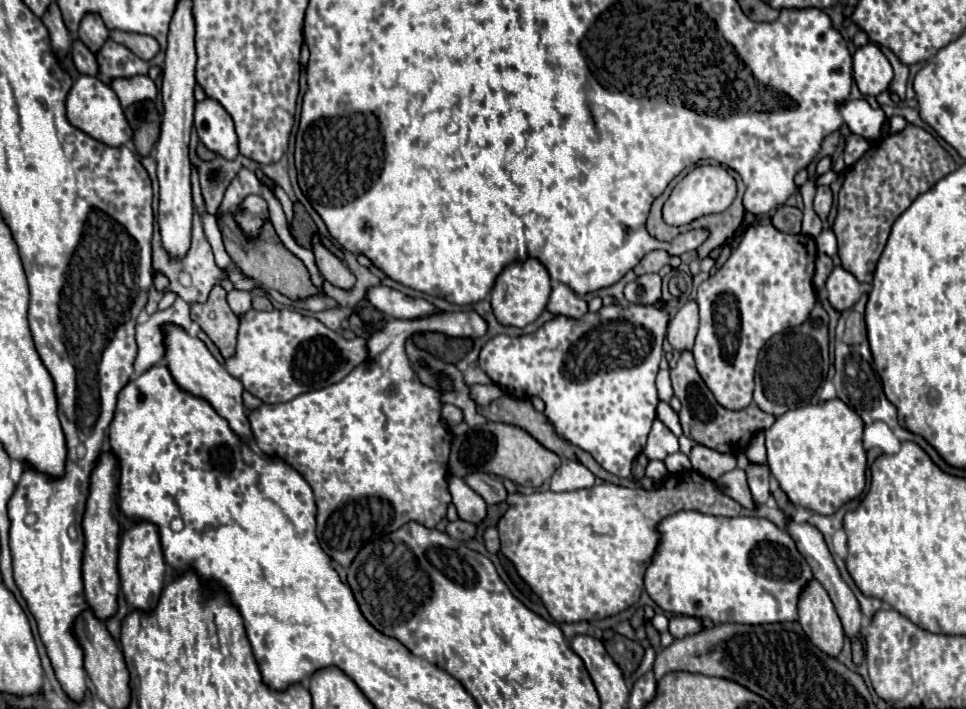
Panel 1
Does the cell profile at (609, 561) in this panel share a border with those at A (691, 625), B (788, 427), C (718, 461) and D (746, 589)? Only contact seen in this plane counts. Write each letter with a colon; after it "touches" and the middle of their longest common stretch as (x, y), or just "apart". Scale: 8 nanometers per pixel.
A: apart
B: apart
C: touches (703, 475)
D: touches (659, 533)

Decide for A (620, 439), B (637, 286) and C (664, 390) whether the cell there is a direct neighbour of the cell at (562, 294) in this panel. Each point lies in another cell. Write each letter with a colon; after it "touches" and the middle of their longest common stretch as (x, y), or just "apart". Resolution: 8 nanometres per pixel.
A: touches (571, 317)
B: apart
C: apart

